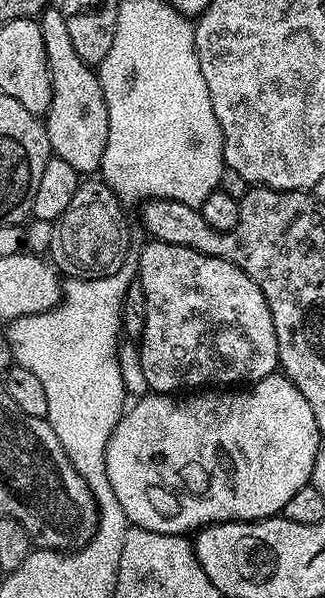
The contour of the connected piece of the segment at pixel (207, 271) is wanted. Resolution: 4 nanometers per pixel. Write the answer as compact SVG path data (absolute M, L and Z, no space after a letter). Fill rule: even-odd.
M149 240L148 246L138 256L138 282L145 291L146 317L144 333L138 338L140 350L140 362L142 363L142 375L146 375L146 383L149 390L154 393L179 394L181 391L196 391L201 387L208 387L213 381L216 387L232 387L237 383L251 383L261 381L277 372L280 356L278 355L278 335L274 335L274 319L270 315L270 307L266 303L266 295L235 265L221 257L215 257L202 251L194 251L190 247L178 247L178 243L162 243L161 241Z

